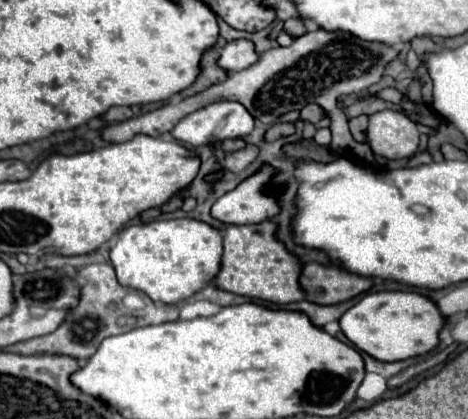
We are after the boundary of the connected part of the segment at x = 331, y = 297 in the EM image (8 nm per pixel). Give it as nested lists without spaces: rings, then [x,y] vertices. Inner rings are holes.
[[[306,263],[302,267],[300,283],[306,291],[306,299],[318,305],[334,305],[348,301],[360,293],[370,291],[374,285],[370,277],[356,277],[340,265]]]

